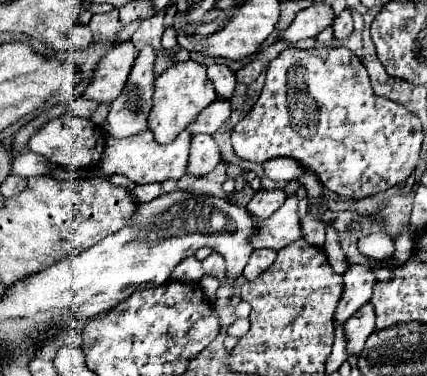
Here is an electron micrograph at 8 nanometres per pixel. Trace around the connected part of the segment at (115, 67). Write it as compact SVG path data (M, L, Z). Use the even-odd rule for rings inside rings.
M131 40L115 42L107 48L103 58L97 62L95 74L89 80L83 98L91 98L97 102L111 102L115 100L127 80L127 74L135 62L135 44Z

